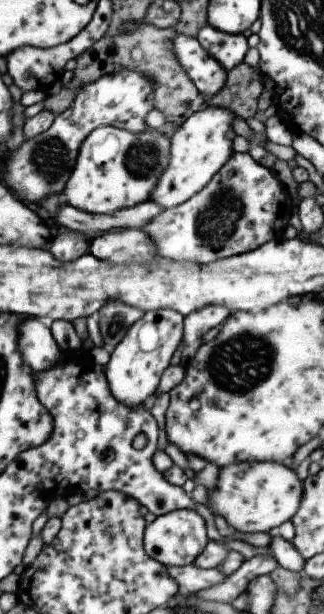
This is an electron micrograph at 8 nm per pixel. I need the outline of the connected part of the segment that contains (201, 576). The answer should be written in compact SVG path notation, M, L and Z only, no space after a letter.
M195 563L183 566L167 566L169 578L177 582L179 590L193 594L203 588L211 588L217 582L223 582L226 576L217 569L202 569Z

